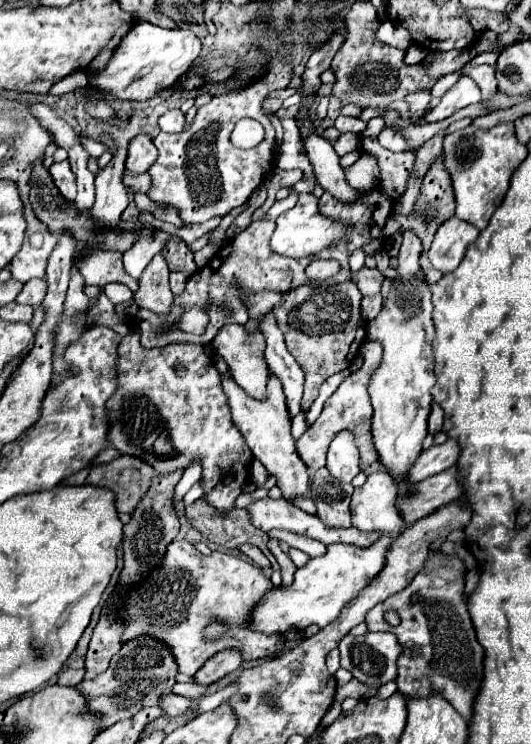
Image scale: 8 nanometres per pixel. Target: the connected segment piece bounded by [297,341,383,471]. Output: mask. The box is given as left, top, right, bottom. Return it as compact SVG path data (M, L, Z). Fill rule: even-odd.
M369 341L365 345L365 351L363 351L363 367L355 373L351 373L339 387L337 391L325 401L325 407L321 411L321 415L317 417L317 421L303 433L303 437L297 441L297 453L301 455L301 459L305 461L305 465L311 469L311 471L317 471L321 467L325 467L325 455L327 455L327 447L331 443L331 437L339 431L339 429L351 429L359 441L359 451L361 451L361 471L365 471L367 467L371 467L375 461L377 461L377 449L373 445L373 439L371 439L371 415L373 415L373 407L371 407L371 401L369 401L369 393L367 393L367 387L369 387L369 381L375 373L375 369L379 367L381 363L381 355L383 355L383 347L379 341Z

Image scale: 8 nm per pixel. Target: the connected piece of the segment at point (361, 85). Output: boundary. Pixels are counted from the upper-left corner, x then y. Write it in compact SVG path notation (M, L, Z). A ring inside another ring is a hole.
M357 1L345 17L347 35L345 43L337 51L331 67L335 69L337 81L333 87L333 95L339 97L345 103L353 103L361 109L365 107L389 107L393 101L405 99L407 95L429 91L439 77L459 71L473 55L475 51L467 49L453 49L453 51L441 51L433 55L433 61L429 65L417 63L407 65L405 63L405 51L391 47L387 43L377 41L375 33L379 26L377 12L370 1L361 3Z

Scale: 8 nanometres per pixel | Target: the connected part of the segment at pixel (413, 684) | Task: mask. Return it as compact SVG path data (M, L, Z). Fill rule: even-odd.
M427 561L423 571L411 581L411 585L405 591L375 605L375 609L367 613L365 623L369 631L391 631L397 635L403 647L403 653L397 659L399 691L415 699L423 699L427 695L441 695L453 705L453 709L467 723L471 723L473 705L483 683L485 649L477 641L469 609L463 601L463 583L465 583L463 577L465 577L465 567L459 561L449 561L441 569L435 569ZM415 591L419 591L423 599L411 607L409 599ZM387 611L399 613L401 623L397 627L391 627L385 621L383 615Z

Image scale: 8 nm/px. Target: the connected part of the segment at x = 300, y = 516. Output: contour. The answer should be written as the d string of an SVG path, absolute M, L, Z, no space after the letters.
M265 497L265 499L259 499L255 503L249 505L249 513L251 513L251 523L257 527L257 529L263 529L265 533L269 533L271 529L285 529L285 531L291 531L291 533L299 533L299 535L307 535L311 539L317 539L325 545L331 545L331 543L353 543L353 545L369 545L371 541L375 541L375 537L367 537L367 533L359 533L357 529L349 527L349 529L329 529L325 527L317 515L309 515L305 511L301 511L299 507L295 507L291 501L287 499L271 499L271 497Z

